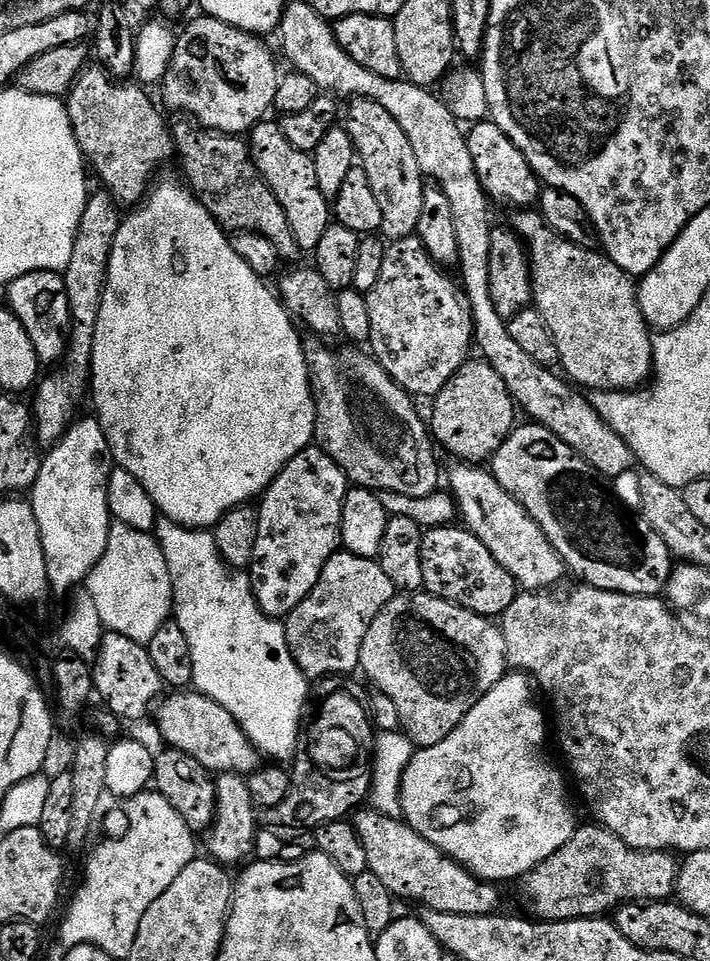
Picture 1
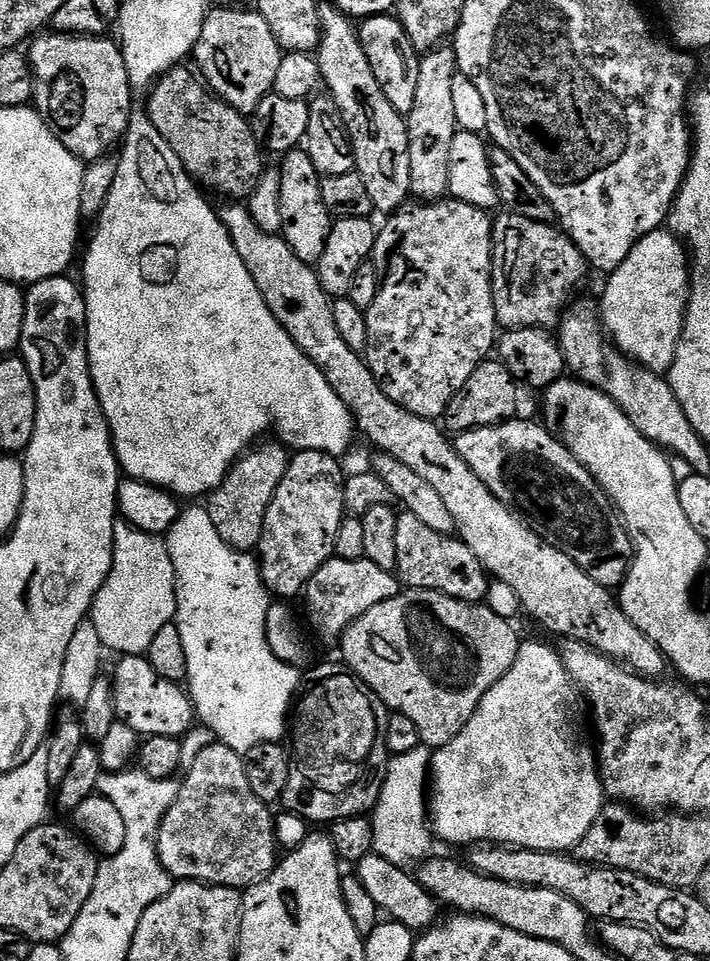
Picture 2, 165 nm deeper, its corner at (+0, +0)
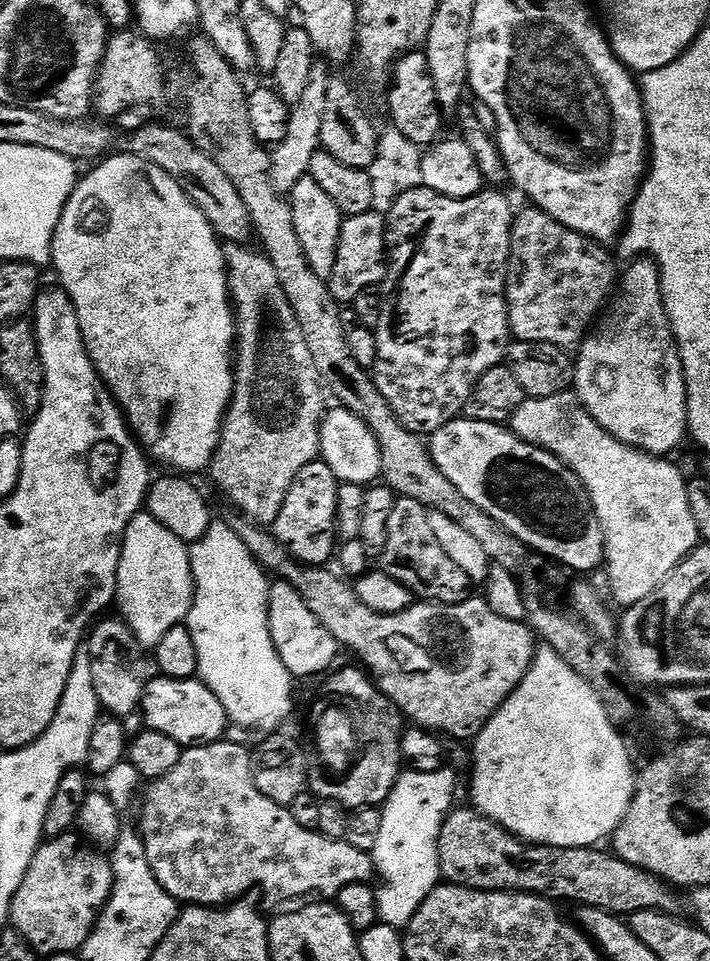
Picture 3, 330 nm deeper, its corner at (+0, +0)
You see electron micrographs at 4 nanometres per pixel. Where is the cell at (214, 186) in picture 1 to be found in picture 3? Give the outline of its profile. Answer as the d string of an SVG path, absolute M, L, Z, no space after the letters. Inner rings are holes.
M116 30L109 35L94 85L94 112L97 117L115 118L126 110L156 104L163 98L164 68L160 65L159 54L152 47L154 44L149 37L132 30Z

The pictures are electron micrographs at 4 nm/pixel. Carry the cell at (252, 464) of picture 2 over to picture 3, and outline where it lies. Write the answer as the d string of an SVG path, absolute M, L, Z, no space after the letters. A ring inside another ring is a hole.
M244 244L227 245L224 253L226 265L228 295L234 309L234 379L232 381L231 399L227 404L227 411L224 414L222 427L219 433L219 440L215 445L215 452L212 455L210 473L212 480L220 487L220 492L240 511L249 521L271 522L275 520L278 510L286 496L286 490L290 488L294 478L310 463L313 463L320 454L320 421L326 412L325 393L316 375L316 367L312 364L310 352L306 350L306 340L302 338L302 332L298 326L298 320L294 318L294 312L290 310L290 304L286 298L282 286L278 282L278 274L274 274L274 266L268 261L263 251L251 252Z

